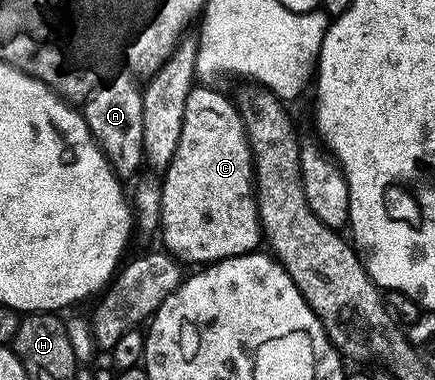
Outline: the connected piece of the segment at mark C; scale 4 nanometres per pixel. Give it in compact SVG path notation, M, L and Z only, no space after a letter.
M195 88L191 92L190 103L187 104L187 114L184 116L182 142L179 144L178 151L175 154L174 162L171 163L169 170L164 175L162 182L162 227L160 230L160 238L166 241L165 249L179 263L187 264L191 262L194 268L205 268L216 262L223 262L229 258L239 258L245 254L253 254L255 252L250 246L256 249L254 242L263 245L264 235L261 220L254 222L254 213L258 211L258 199L256 197L256 155L251 147L250 138L246 131L246 123L243 121L243 111L234 107L228 99L222 94L217 94L214 88Z

